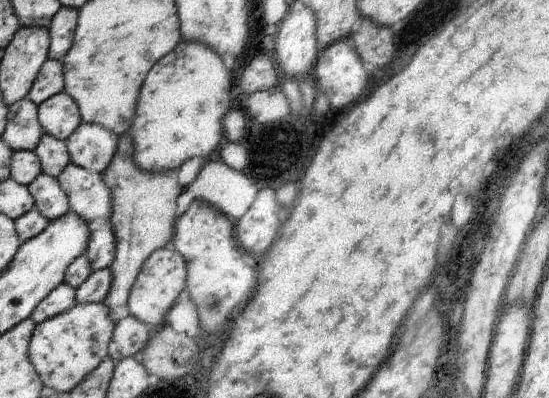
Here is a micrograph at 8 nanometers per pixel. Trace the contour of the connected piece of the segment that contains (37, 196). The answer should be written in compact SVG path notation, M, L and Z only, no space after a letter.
M43 172L28 188L33 194L36 208L50 220L56 220L71 211L70 197L58 178Z

